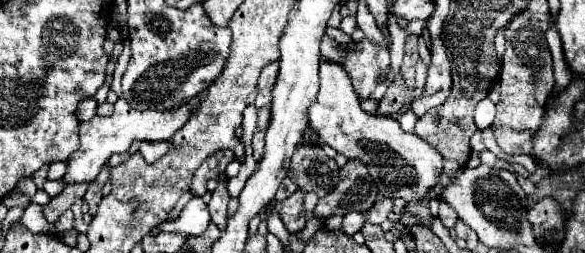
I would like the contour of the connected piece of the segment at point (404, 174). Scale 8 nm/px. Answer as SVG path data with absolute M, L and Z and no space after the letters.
M326 60L320 62L320 92L308 116L320 144L328 144L346 158L358 158L366 164L380 196L410 202L426 196L426 192L438 182L442 156L414 132L404 132L396 120L388 116L372 116L362 110L350 78L338 64Z

